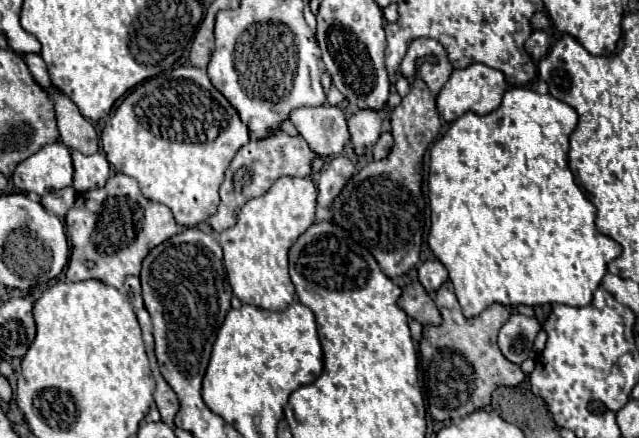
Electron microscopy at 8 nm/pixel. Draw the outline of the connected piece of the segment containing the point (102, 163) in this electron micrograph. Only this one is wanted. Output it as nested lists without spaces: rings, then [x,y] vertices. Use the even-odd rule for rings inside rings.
[[[71,151],[71,155],[73,155],[73,165],[75,165],[73,189],[77,193],[105,185],[111,169],[109,169],[109,161],[103,153],[95,153],[95,155],[87,157],[79,151]]]

